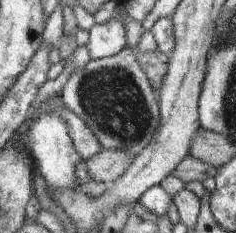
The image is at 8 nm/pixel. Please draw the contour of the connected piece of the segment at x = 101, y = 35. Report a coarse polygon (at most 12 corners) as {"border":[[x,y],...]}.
{"border":[[118,17],[89,31],[90,60],[117,55],[127,47]]}

